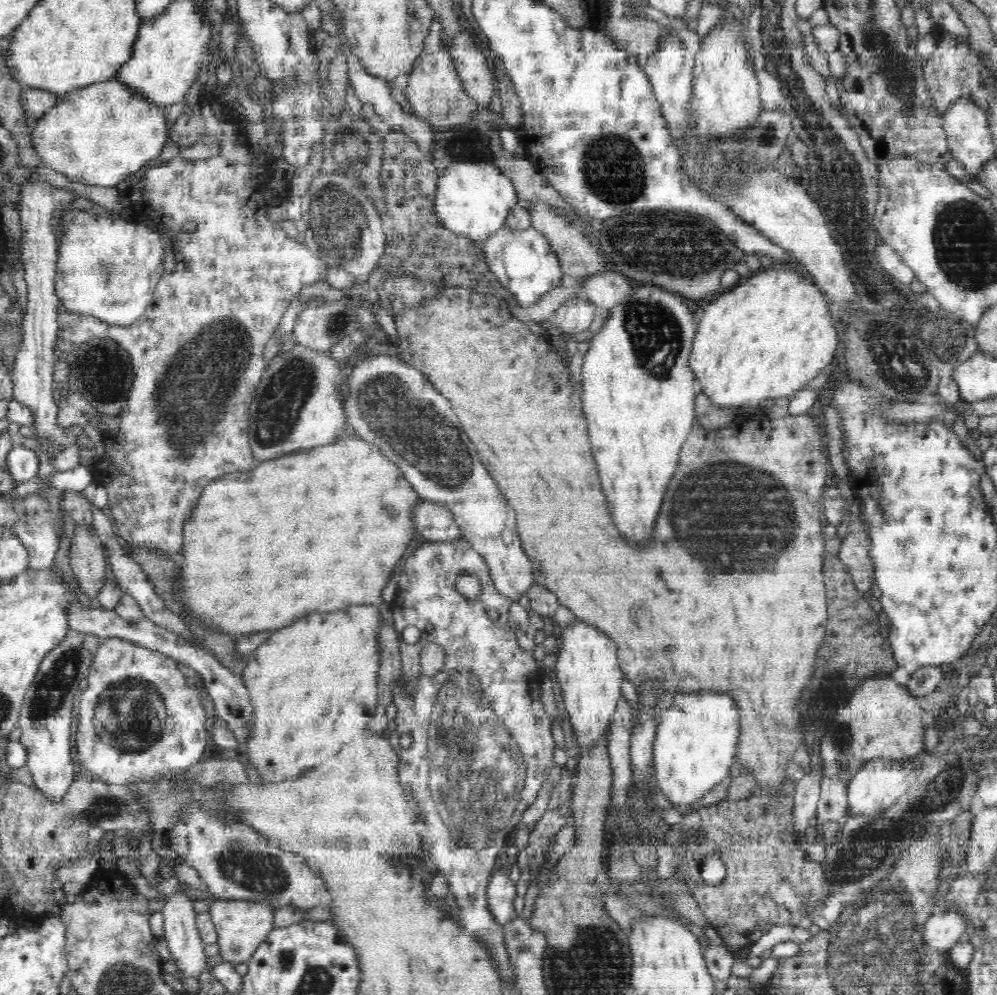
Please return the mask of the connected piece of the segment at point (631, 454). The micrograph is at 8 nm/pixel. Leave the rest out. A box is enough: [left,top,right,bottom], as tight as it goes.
[579,286,696,544]

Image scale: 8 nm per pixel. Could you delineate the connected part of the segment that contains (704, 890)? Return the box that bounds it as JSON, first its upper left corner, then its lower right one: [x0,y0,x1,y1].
[678,775,830,953]

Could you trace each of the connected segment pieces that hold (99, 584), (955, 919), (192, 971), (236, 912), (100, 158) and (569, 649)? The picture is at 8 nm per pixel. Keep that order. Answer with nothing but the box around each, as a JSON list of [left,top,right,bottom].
[[70,526,108,599],[924,910,970,951],[161,894,207,978],[204,899,275,966],[31,78,168,186],[554,619,623,748]]

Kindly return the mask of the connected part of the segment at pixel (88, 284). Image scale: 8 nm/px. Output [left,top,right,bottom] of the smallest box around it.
[55,212,165,326]

